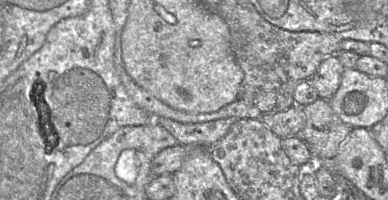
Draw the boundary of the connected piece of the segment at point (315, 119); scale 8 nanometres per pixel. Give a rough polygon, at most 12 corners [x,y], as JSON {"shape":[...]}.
{"shape":[[318,98],[301,108],[300,137],[316,160],[333,160],[352,128]]}

